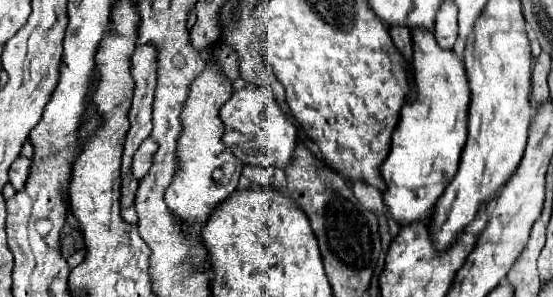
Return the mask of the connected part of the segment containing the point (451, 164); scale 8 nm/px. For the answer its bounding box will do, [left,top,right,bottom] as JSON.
[382,27,470,225]

